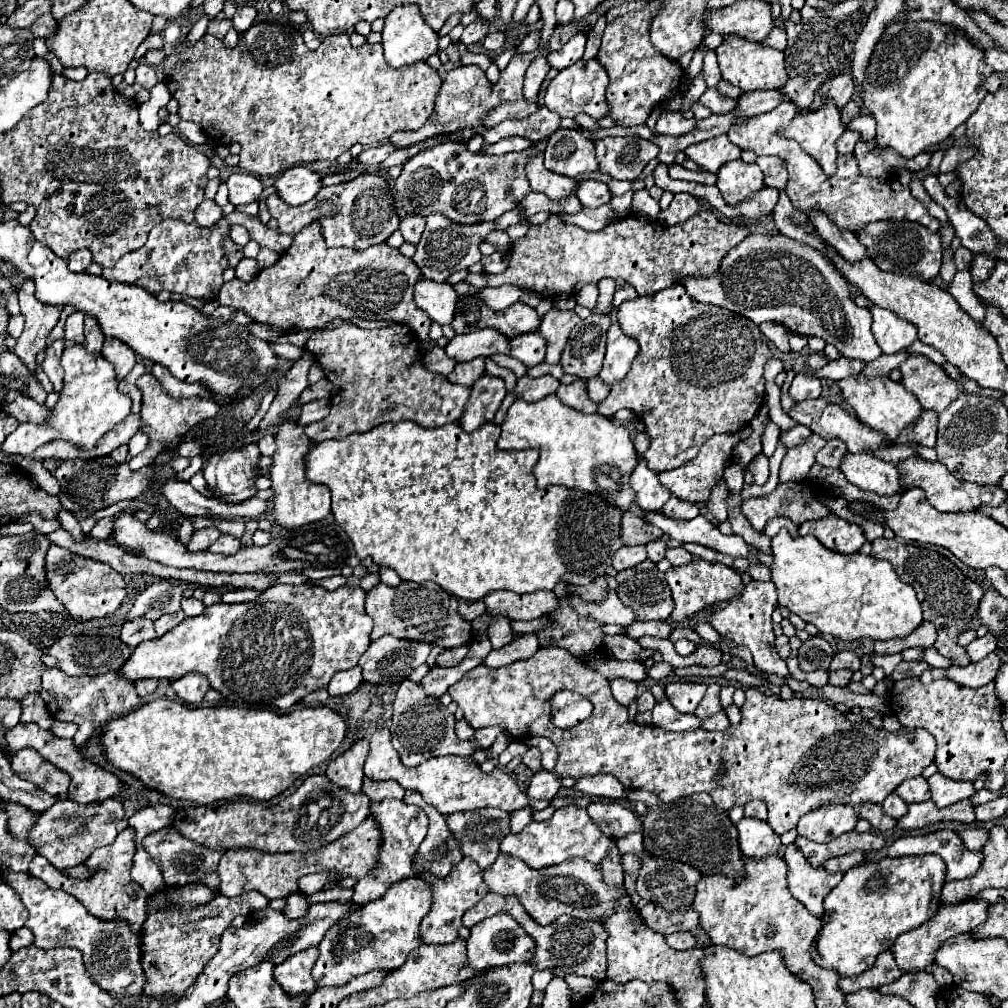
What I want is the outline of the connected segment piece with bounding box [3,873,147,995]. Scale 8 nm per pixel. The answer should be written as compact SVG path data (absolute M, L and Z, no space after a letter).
M7 873L3 879L21 897L29 919L25 927L33 933L33 947L53 949L53 947L73 947L83 953L87 975L105 989L117 995L141 995L147 977L141 967L141 935L135 933L125 919L97 919L93 917L75 897L65 891L53 891L43 881L27 873Z

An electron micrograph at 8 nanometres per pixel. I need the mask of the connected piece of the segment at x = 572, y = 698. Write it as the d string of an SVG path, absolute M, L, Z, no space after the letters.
M559 691L555 693L551 701L551 721L561 727L575 727L583 719L589 717L589 705L587 699L581 699L577 693L571 691Z

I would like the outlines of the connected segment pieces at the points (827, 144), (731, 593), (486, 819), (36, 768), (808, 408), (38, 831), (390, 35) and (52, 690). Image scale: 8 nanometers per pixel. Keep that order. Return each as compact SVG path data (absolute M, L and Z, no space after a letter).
M827 103L823 109L795 115L791 125L781 131L783 137L795 139L805 153L809 153L825 171L827 177L835 175L835 159L837 159L837 147L835 141L845 131L845 125L841 123L841 113L835 105Z
M705 559L691 561L683 567L671 567L665 573L665 579L671 587L673 601L675 601L675 609L669 617L669 621L677 623L677 625L687 623L695 613L715 605L717 601L731 601L731 599L739 597L739 593L743 593L743 587L745 587L741 581L741 575L735 569L731 569L723 563L709 563Z
M475 809L475 811L447 815L447 825L449 831L455 835L455 839L459 841L463 855L471 857L481 869L485 869L493 865L499 853L499 845L503 837L509 833L509 815L501 809Z
M21 749L19 753L15 753L11 759L11 767L19 777L35 783L39 789L47 793L57 797L67 795L67 789L71 783L67 773L57 769L49 761L45 761L35 749Z
M811 399L795 403L789 413L797 423L809 427L813 433L823 439L841 439L847 443L851 453L867 453L881 447L887 439L867 425L861 425L857 417L849 415L839 405L833 405L825 399Z
M114 798L89 805L79 805L69 799L59 799L31 827L29 843L37 849L39 855L49 859L57 869L75 867L81 865L91 855L93 849L115 841L118 835L116 824L124 818L124 815L123 805Z
M417 5L395 7L385 19L383 49L387 65L399 69L437 53L437 33L423 21Z
M47 667L41 675L41 699L47 703L55 719L73 721L79 727L79 731L73 737L77 747L85 747L85 743L93 737L93 729L99 729L101 725L107 725L115 717L127 715L129 711L141 705L141 697L135 693L135 685L119 679L115 671L95 677L69 677L55 667Z

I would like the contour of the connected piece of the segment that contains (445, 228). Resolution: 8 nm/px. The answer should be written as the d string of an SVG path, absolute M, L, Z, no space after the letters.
M431 213L427 217L427 225L423 231L423 237L417 245L417 251L413 255L417 267L421 269L425 279L431 279L435 283L443 283L451 273L467 269L469 265L477 263L481 259L479 243L485 239L487 233L495 229L495 223L475 223L475 225L459 225L441 213Z

